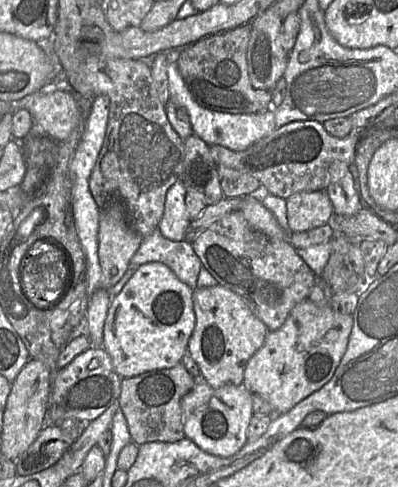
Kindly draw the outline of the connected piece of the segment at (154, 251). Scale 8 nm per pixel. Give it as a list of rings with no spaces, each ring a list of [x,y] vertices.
[[[159,228],[142,239],[130,262],[131,265],[164,263],[192,290],[197,288],[197,278],[202,266],[191,243],[169,240],[161,234]]]

